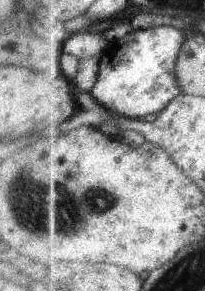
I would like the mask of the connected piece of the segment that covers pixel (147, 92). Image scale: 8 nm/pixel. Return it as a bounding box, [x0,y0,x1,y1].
[91,25,188,120]

